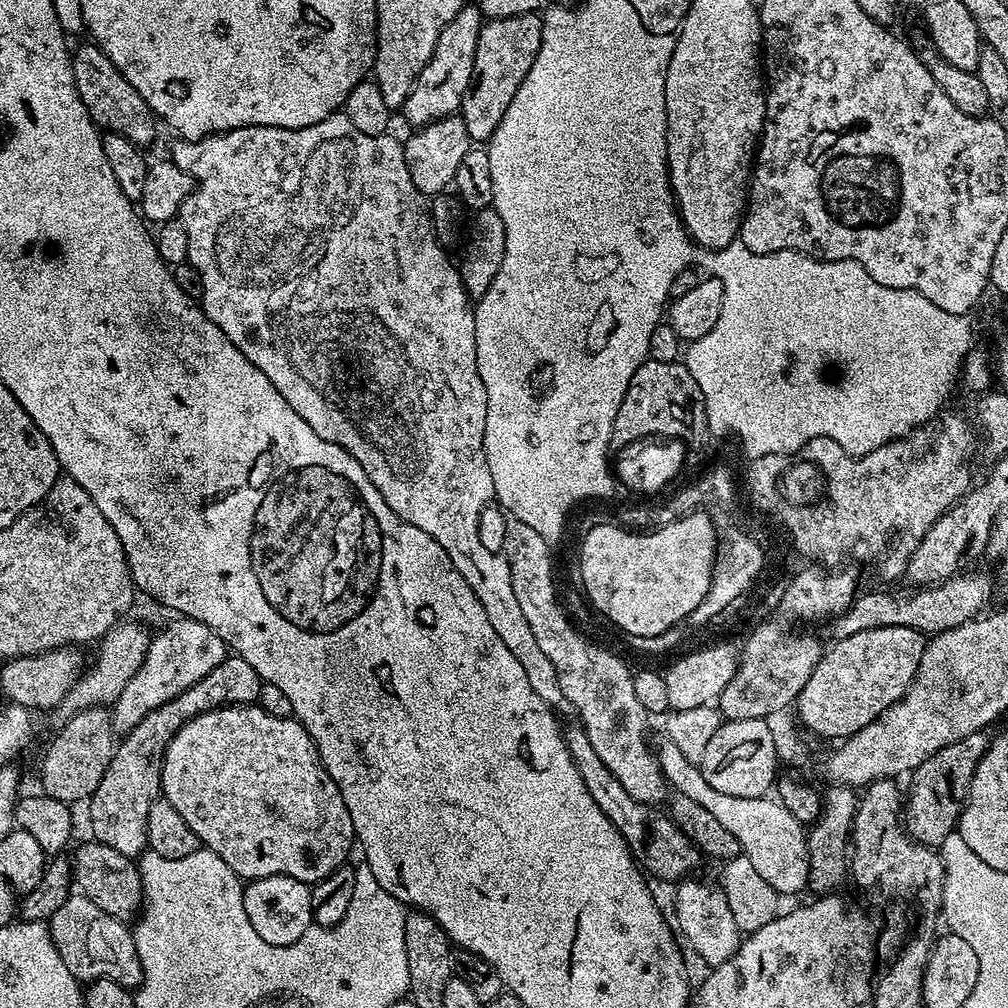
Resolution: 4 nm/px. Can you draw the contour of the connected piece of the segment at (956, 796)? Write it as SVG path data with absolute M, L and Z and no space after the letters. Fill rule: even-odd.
M987 731L975 732L956 744L938 750L911 773L910 780L913 780L913 784L912 789L909 792L907 789L906 792L906 807L903 809L902 819L913 840L920 844L938 846L950 833L957 831L972 775L989 743Z

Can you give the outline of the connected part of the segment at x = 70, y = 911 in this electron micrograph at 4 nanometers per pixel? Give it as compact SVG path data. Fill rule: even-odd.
M79 894L69 895L62 906L50 918L52 941L66 962L66 970L74 974L81 982L109 980L118 982L129 990L136 990L144 976L140 965L140 952L136 949L136 940L128 933L129 925L122 920L108 916L106 910L98 910L94 902Z

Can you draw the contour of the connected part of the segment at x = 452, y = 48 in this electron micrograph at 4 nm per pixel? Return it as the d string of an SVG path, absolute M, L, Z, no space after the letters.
M468 2L461 12L446 22L446 26L442 26L434 54L418 74L402 109L402 115L413 124L413 129L419 130L425 124L459 113L460 103L474 74L474 50L478 50L478 34L484 22L485 17L480 15L479 7Z

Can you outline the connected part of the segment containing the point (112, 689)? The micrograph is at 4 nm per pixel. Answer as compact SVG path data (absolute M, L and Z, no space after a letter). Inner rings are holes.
M121 622L116 627L111 628L99 641L96 652L96 661L85 667L76 679L76 684L68 692L68 697L64 699L63 711L73 714L82 711L84 708L99 708L101 706L111 706L116 703L118 694L126 687L126 682L138 674L138 666L142 666L142 658L146 658L146 650L150 646L152 636L140 624L128 624Z

